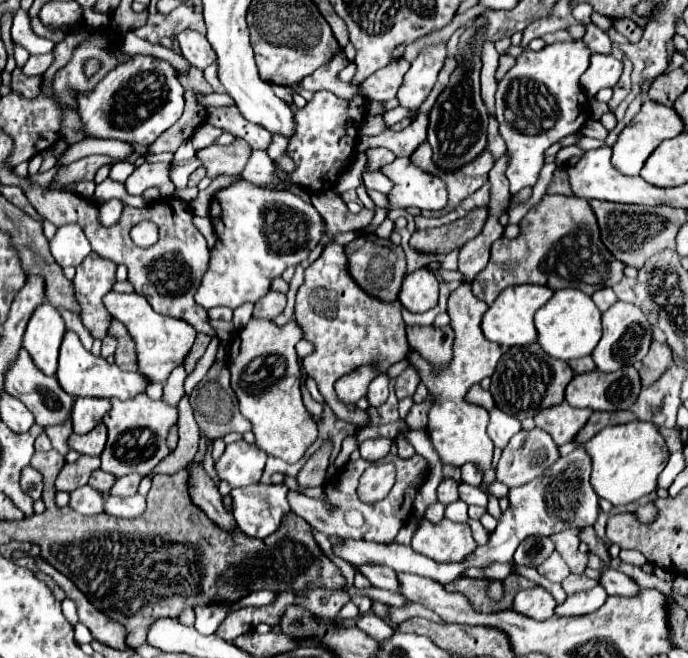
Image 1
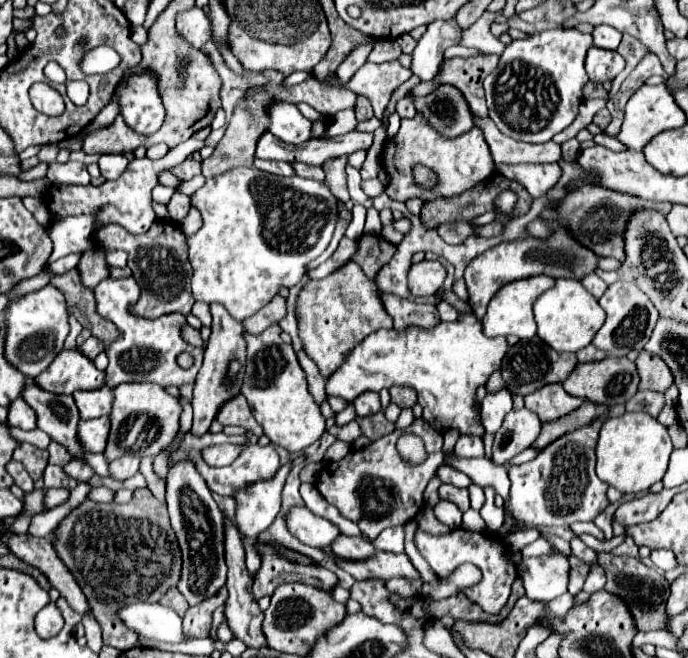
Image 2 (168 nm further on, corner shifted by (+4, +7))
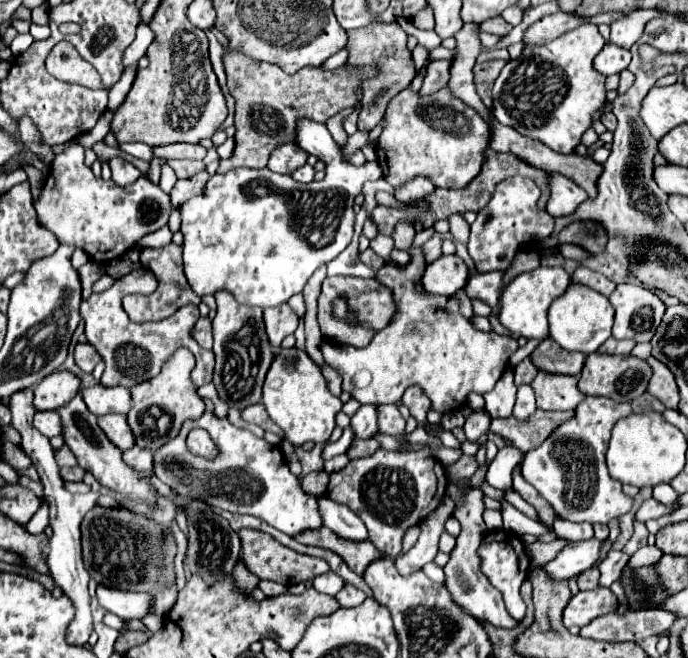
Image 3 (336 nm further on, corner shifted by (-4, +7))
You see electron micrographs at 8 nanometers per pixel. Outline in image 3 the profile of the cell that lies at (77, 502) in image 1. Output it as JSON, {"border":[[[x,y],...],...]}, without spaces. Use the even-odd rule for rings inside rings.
{"border":[[[44,503],[40,507],[40,511],[32,517],[32,521],[26,525],[26,531],[32,535],[40,535],[40,533],[44,533],[46,525],[48,525],[48,503]]]}

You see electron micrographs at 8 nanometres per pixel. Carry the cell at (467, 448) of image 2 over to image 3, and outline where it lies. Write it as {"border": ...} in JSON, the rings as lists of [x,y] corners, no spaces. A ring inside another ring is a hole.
{"border":[[[474,409],[474,411],[470,413],[470,417],[466,419],[466,425],[464,425],[464,431],[466,431],[468,441],[478,441],[478,439],[488,431],[488,425],[490,425],[490,415],[488,415],[488,411],[484,411],[484,409]]]}

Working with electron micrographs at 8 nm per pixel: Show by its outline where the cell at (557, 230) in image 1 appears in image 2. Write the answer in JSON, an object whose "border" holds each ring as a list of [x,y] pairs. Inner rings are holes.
{"border":[[[550,219],[546,223],[552,227],[552,233],[546,239],[526,237],[526,239],[516,239],[516,241],[502,241],[468,263],[464,271],[464,279],[466,279],[466,287],[470,295],[468,301],[474,313],[478,315],[478,319],[484,317],[486,307],[490,299],[494,297],[494,293],[510,281],[534,277],[534,275],[548,275],[554,279],[568,277],[568,279],[582,281],[582,277],[596,273],[600,257],[596,257],[594,251],[590,251],[588,247],[582,247],[578,239],[574,239],[574,235],[570,235],[570,231],[566,231],[566,227],[558,223],[558,219]]]}

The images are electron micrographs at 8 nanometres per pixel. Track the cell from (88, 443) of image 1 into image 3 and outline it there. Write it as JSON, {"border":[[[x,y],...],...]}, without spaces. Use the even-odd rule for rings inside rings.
{"border":[[[120,413],[102,415],[98,417],[98,425],[110,437],[110,441],[122,451],[134,447],[134,433],[130,431],[130,425],[126,423],[126,415],[120,415]]]}

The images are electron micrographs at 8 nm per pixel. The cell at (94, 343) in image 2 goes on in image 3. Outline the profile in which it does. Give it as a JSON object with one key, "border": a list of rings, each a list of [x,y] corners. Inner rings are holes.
{"border":[[[78,343],[74,349],[74,361],[84,373],[92,373],[92,369],[100,363],[100,355],[90,343]]]}

